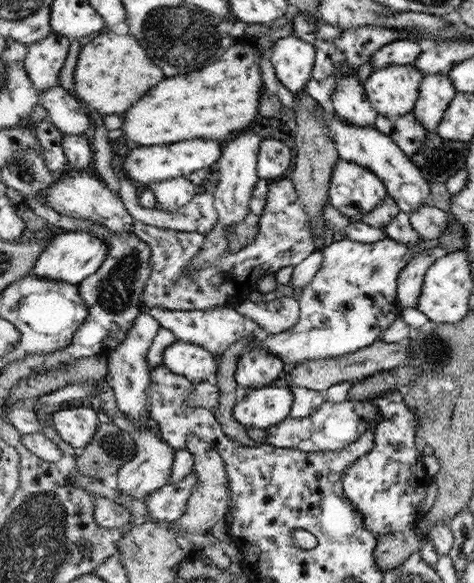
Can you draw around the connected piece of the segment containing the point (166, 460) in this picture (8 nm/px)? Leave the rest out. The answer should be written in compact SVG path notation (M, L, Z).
M152 419L152 423L148 423L148 425L140 424L137 433L132 433L138 444L138 453L132 461L128 461L122 467L118 474L118 489L123 494L146 500L148 494L163 489L164 486L170 484L178 450L162 437L161 432L158 424Z

